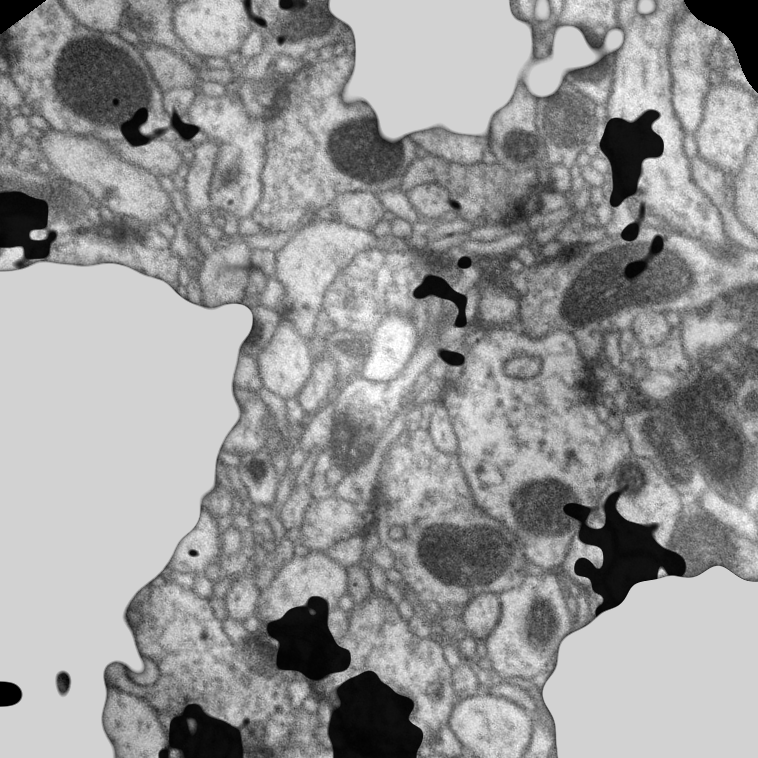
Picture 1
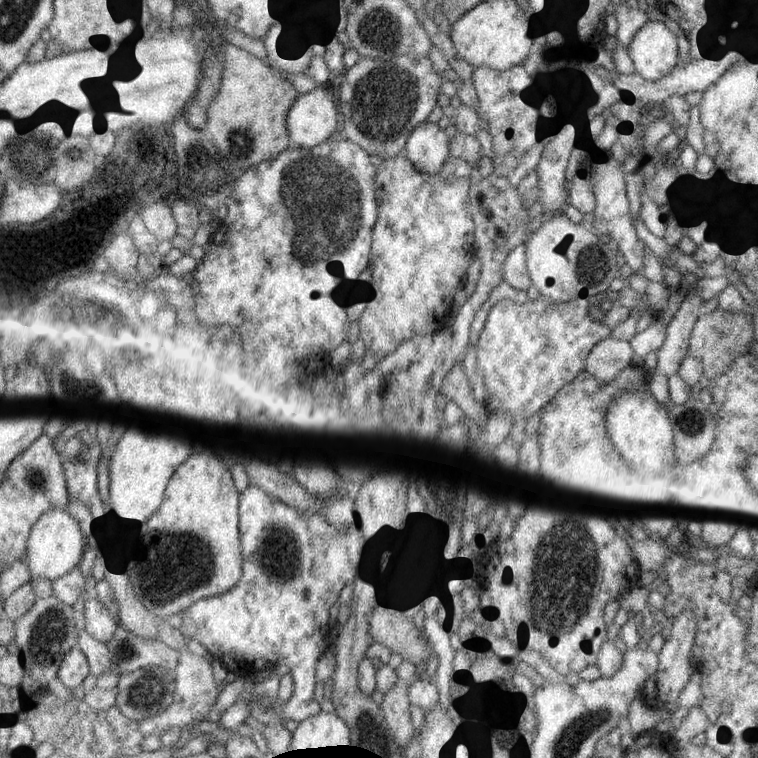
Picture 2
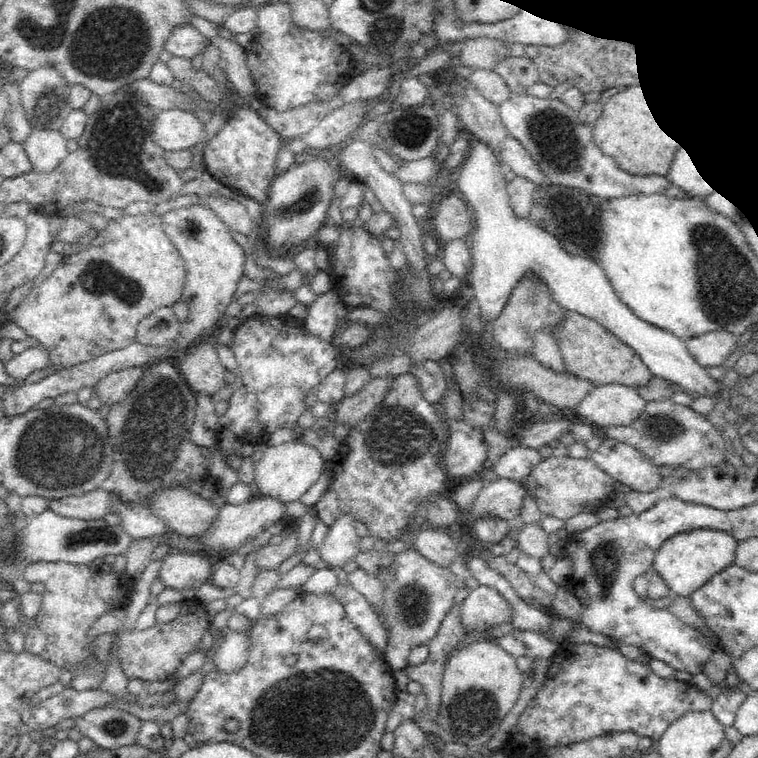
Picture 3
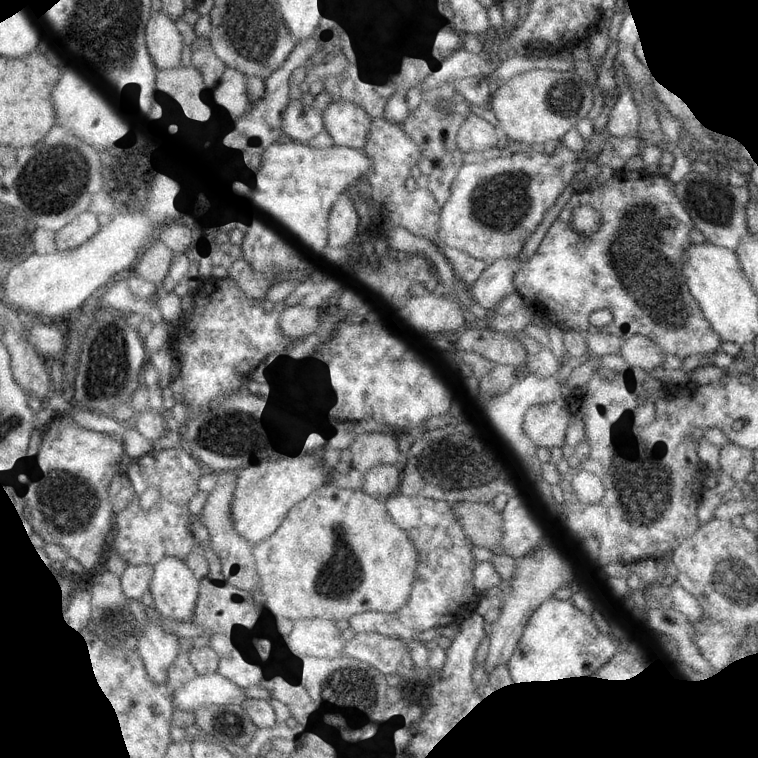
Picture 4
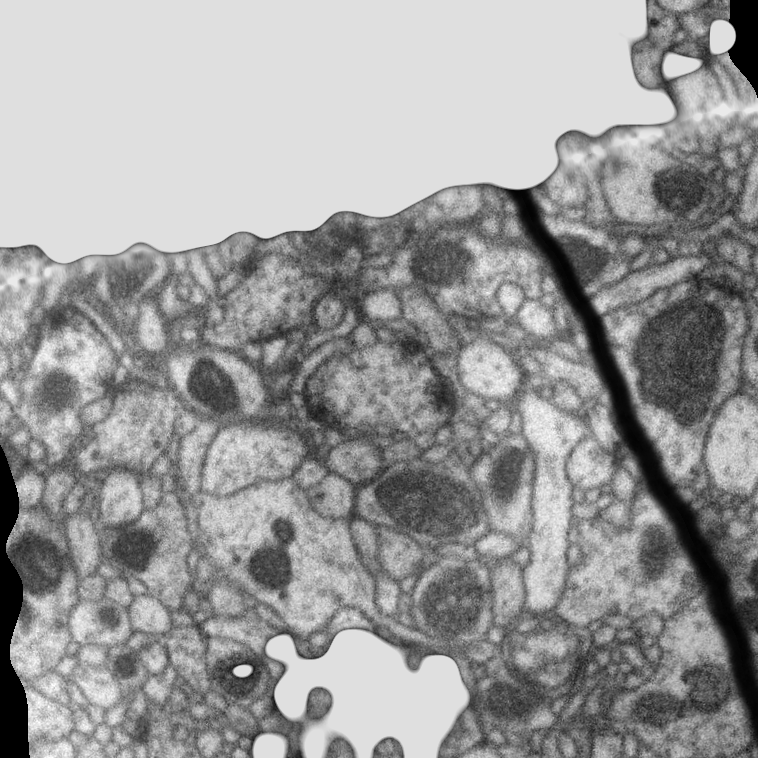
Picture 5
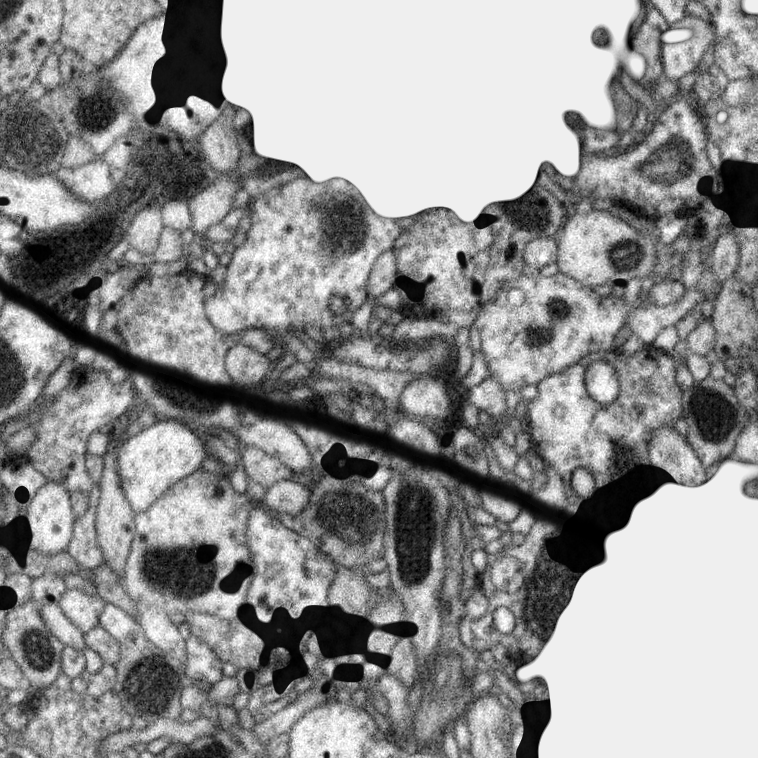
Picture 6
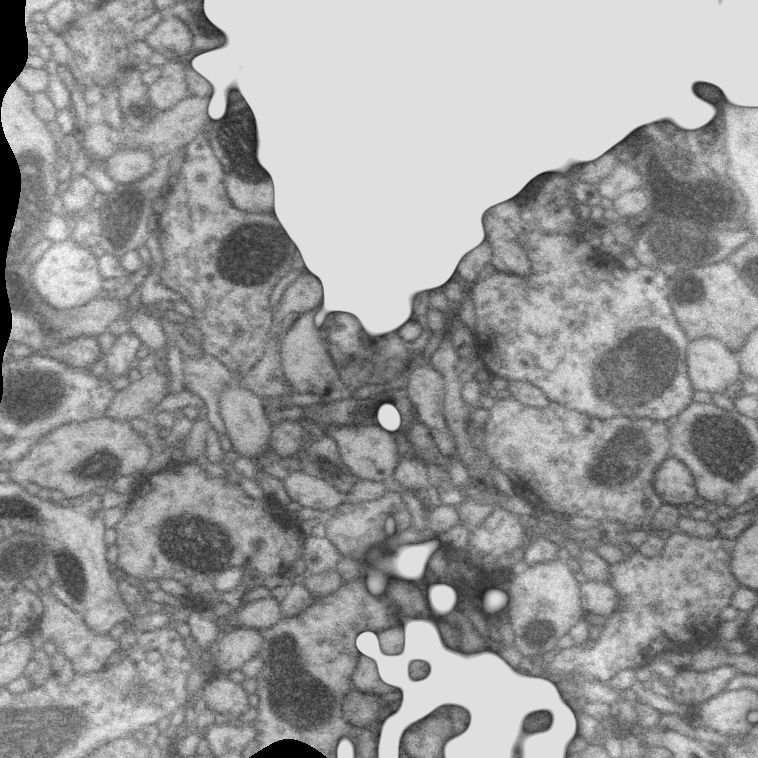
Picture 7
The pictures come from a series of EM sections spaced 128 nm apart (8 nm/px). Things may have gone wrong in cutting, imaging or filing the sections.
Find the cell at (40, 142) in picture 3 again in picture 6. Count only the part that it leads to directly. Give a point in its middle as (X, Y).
(87, 612)

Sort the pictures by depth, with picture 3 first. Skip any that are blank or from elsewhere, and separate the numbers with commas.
3, 5, 4, 6, 2, 7, 1

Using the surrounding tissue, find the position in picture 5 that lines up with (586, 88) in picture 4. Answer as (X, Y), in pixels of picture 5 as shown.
(692, 188)

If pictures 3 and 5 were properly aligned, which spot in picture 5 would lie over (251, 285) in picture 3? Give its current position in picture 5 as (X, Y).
(281, 409)

